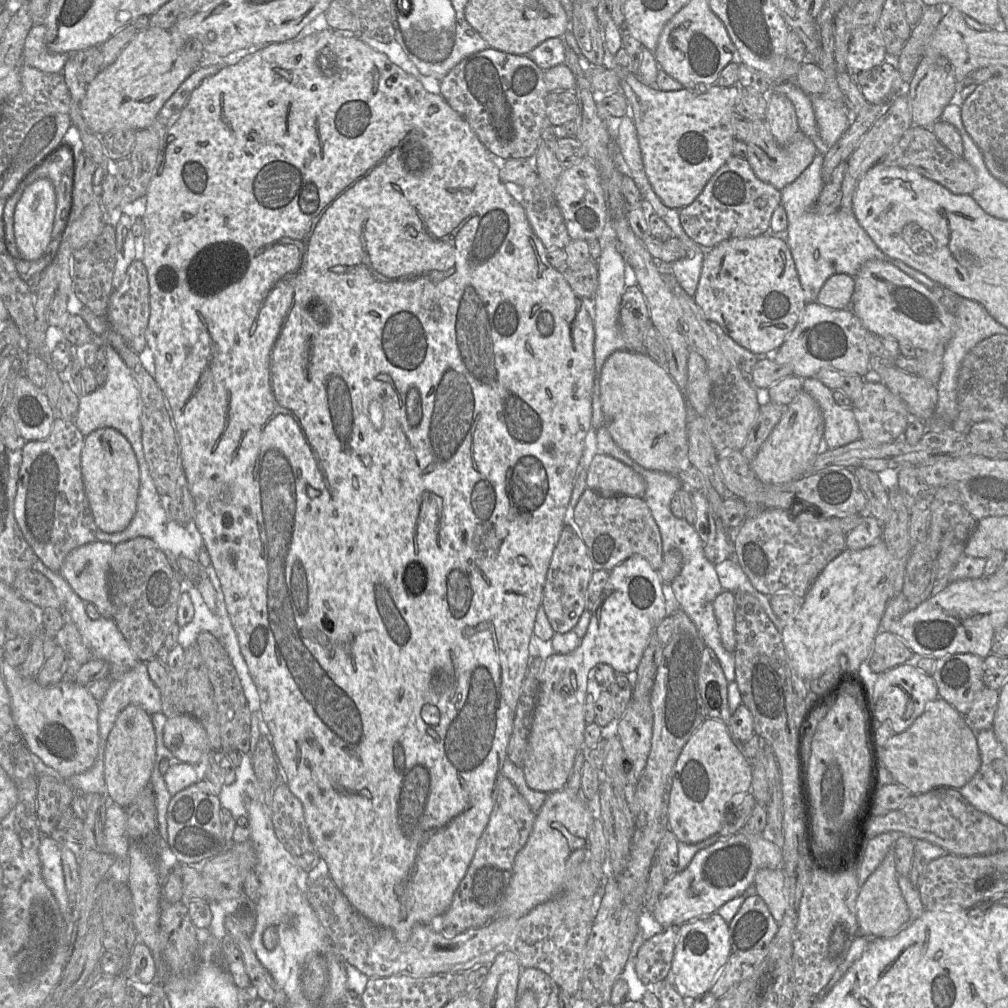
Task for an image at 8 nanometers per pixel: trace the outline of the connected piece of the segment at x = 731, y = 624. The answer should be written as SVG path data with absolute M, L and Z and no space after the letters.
M722 591L713 602L722 645L731 653L736 647L734 603L734 594L729 591Z

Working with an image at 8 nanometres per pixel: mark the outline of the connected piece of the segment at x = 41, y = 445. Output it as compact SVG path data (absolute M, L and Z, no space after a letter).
M57 417L50 435L43 440L26 441L14 501L15 520L39 560L59 572L66 556L75 548L96 541L97 526L87 500L81 472L81 452L85 436L72 421Z

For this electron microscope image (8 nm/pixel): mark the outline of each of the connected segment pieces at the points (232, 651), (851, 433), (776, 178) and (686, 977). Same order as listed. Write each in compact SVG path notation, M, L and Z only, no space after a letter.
M186 583L184 589L189 593L191 601L193 603L194 616L193 616L193 619L188 624L186 624L185 626L180 628L180 631L178 634L178 641L177 641L178 645L182 646L186 650L189 646L196 643L197 637L201 632L211 633L222 643L222 645L225 647L226 651L228 652L228 655L231 658L231 661L241 680L241 684L243 686L244 694L248 701L250 711L257 716L260 734L263 736L267 736L271 741L270 730L263 719L262 711L260 709L259 694L258 694L256 685L249 673L247 663L241 654L237 634L235 632L231 619L226 610L223 592L217 591L215 589L215 591L216 591L216 608L215 608L215 613L214 613L208 608L201 593L195 586L195 583Z
M816 377L802 379L802 390L819 406L823 420L824 449L835 449L860 439L860 430L852 407L842 407L833 398L833 390Z
M766 120L752 121L752 129L745 142L748 147L747 161L756 177L782 190L794 182L811 164L818 151L811 139L802 131L798 131L786 146L777 144Z
M718 913L684 923L678 928L670 972L671 982L686 1001L709 993L730 954L729 924Z

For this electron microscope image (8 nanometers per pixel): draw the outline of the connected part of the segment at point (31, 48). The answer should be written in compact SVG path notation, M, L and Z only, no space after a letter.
M33 25L25 39L23 64L45 73L62 73L69 54L53 53L47 49L44 25Z

